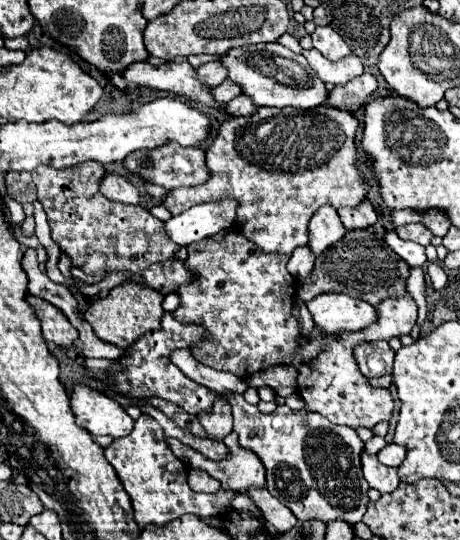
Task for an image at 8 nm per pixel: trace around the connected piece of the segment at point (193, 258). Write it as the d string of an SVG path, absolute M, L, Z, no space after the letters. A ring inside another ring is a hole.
M230 227L224 239L204 239L196 245L188 245L188 259L184 261L186 269L194 275L192 281L180 285L180 307L172 313L178 321L184 325L202 325L206 329L204 341L194 345L190 351L192 355L204 363L206 367L218 369L218 371L230 371L240 379L248 379L254 373L272 367L272 365L294 365L298 371L298 393L304 399L306 411L316 411L328 421L336 425L346 425L352 429L358 427L374 427L376 423L390 421L394 411L394 399L390 395L390 389L378 389L368 383L368 379L360 373L358 363L354 359L354 347L362 345L366 341L374 339L390 339L390 337L402 337L410 333L412 325L418 317L418 305L412 299L410 293L404 293L400 297L388 297L388 301L382 301L376 305L378 321L370 325L368 329L360 331L340 331L340 333L324 333L320 327L314 327L310 337L306 335L306 341L300 343L304 337L298 321L292 317L292 301L296 295L296 279L288 273L286 263L290 257L278 255L278 253L260 253L256 245L246 239L238 227Z

